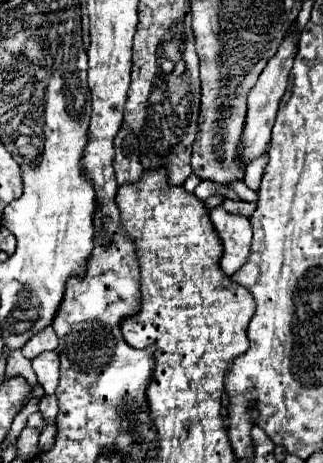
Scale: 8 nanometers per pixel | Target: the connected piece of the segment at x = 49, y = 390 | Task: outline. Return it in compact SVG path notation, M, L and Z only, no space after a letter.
M46 351L32 359L32 369L38 377L38 383L44 387L46 395L52 395L58 387L58 365L60 361L56 351Z

